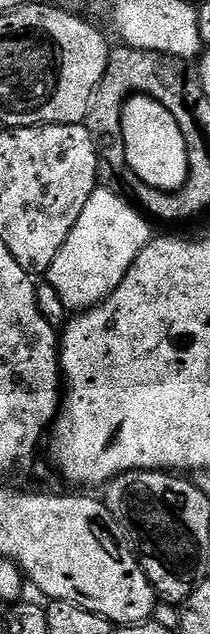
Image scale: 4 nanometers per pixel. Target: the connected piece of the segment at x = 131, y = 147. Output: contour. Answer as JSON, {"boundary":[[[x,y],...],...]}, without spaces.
{"boundary":[[[128,96],[123,104],[123,113],[118,116],[117,124],[123,133],[121,139],[125,158],[141,178],[151,188],[159,192],[175,192],[187,182],[187,175],[191,169],[191,153],[189,151],[189,137],[181,134],[181,126],[177,126],[177,118],[148,96]]]}

